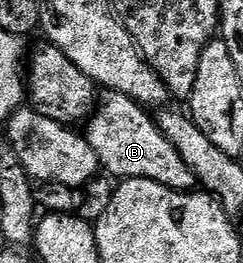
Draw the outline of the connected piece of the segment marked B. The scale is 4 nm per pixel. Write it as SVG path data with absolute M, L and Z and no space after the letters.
M107 92L105 96L106 102L93 110L84 125L84 136L92 151L96 151L99 166L114 179L139 177L152 179L170 189L193 190L196 182L188 163L184 163L180 151L168 143L157 120L149 117L146 114L149 112L128 95Z

